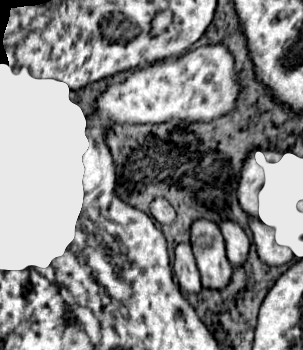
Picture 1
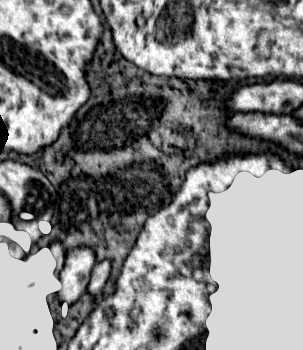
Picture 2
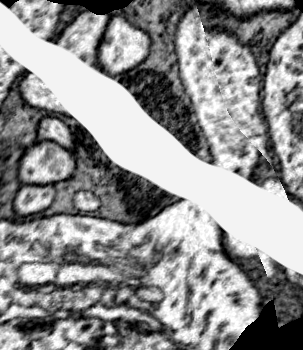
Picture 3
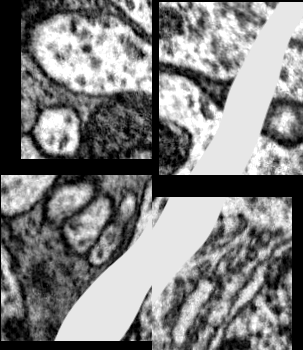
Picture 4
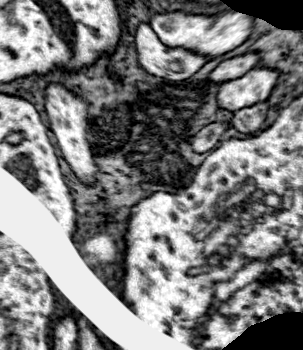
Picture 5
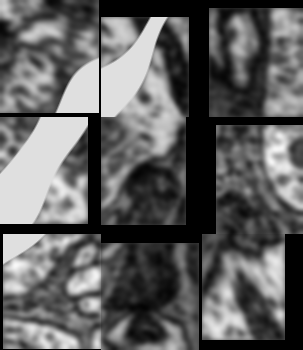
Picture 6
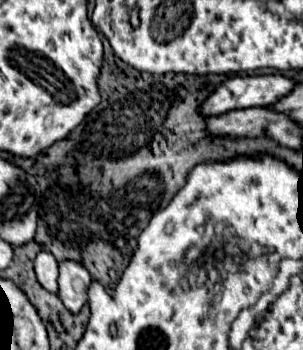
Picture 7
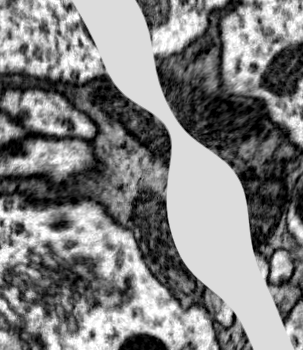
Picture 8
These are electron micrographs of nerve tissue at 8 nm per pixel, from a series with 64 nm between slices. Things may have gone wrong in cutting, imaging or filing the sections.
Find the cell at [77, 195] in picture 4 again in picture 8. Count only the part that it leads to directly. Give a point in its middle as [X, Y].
[281, 265]

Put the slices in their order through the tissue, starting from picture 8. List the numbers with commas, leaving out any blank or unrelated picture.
8, 7, 2, 6, 5, 1, 3, 4

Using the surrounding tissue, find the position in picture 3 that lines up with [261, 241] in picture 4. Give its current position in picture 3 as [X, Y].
[149, 293]

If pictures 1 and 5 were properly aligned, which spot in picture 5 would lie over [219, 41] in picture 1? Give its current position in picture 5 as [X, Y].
[36, 88]

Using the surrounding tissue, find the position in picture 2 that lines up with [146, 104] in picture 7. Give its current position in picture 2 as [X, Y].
[140, 101]

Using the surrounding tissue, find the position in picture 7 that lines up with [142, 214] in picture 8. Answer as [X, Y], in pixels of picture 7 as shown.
[140, 204]

